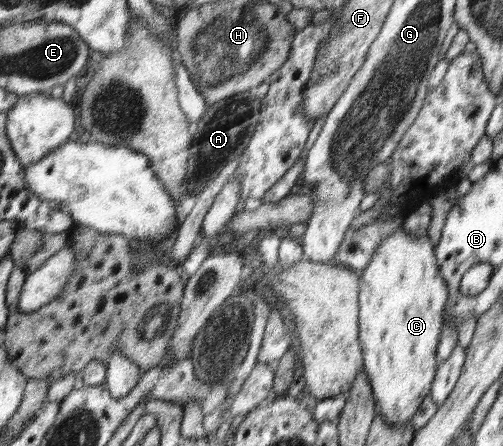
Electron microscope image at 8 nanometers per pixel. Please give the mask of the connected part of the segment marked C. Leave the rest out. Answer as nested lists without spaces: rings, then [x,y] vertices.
[[[400,225],[375,250],[370,264],[359,272],[358,338],[362,367],[368,375],[372,396],[380,415],[393,427],[408,423],[430,394],[436,377],[436,351],[442,331],[442,315],[448,298],[446,283],[439,273],[435,247],[427,236],[411,236]]]

